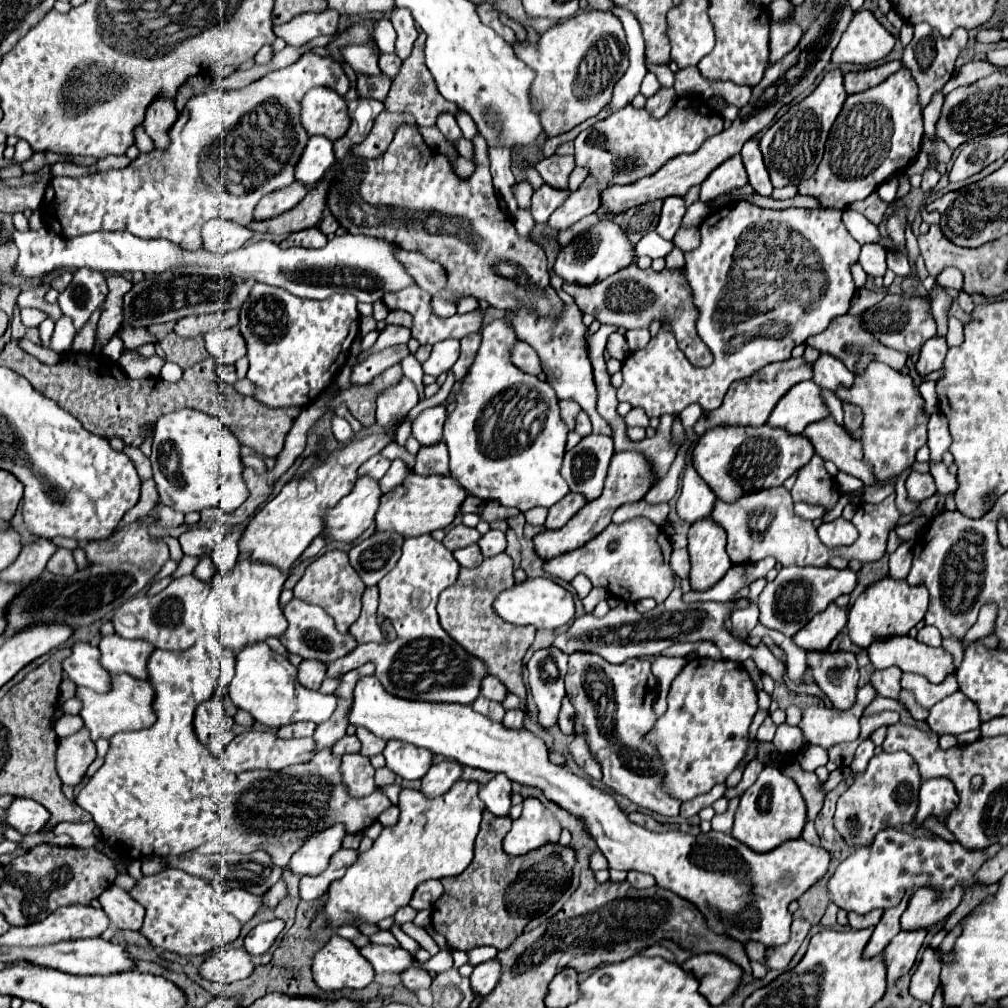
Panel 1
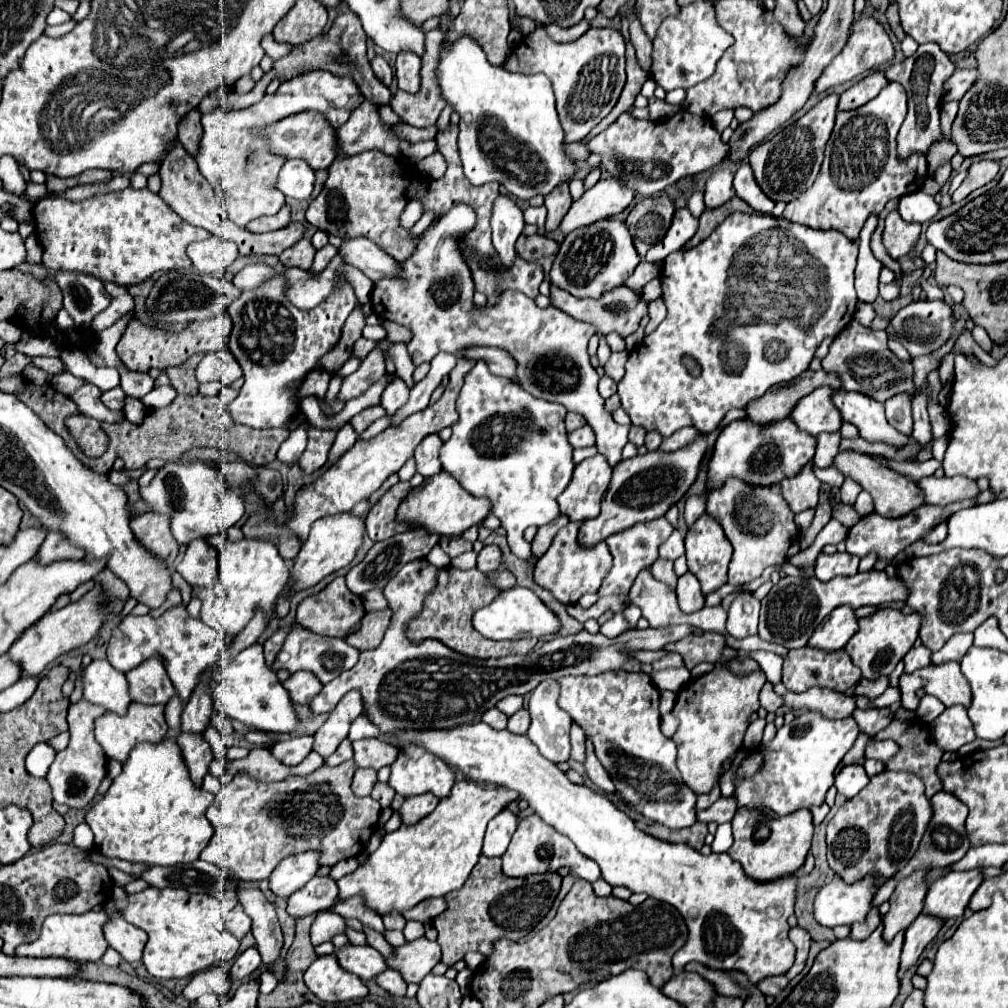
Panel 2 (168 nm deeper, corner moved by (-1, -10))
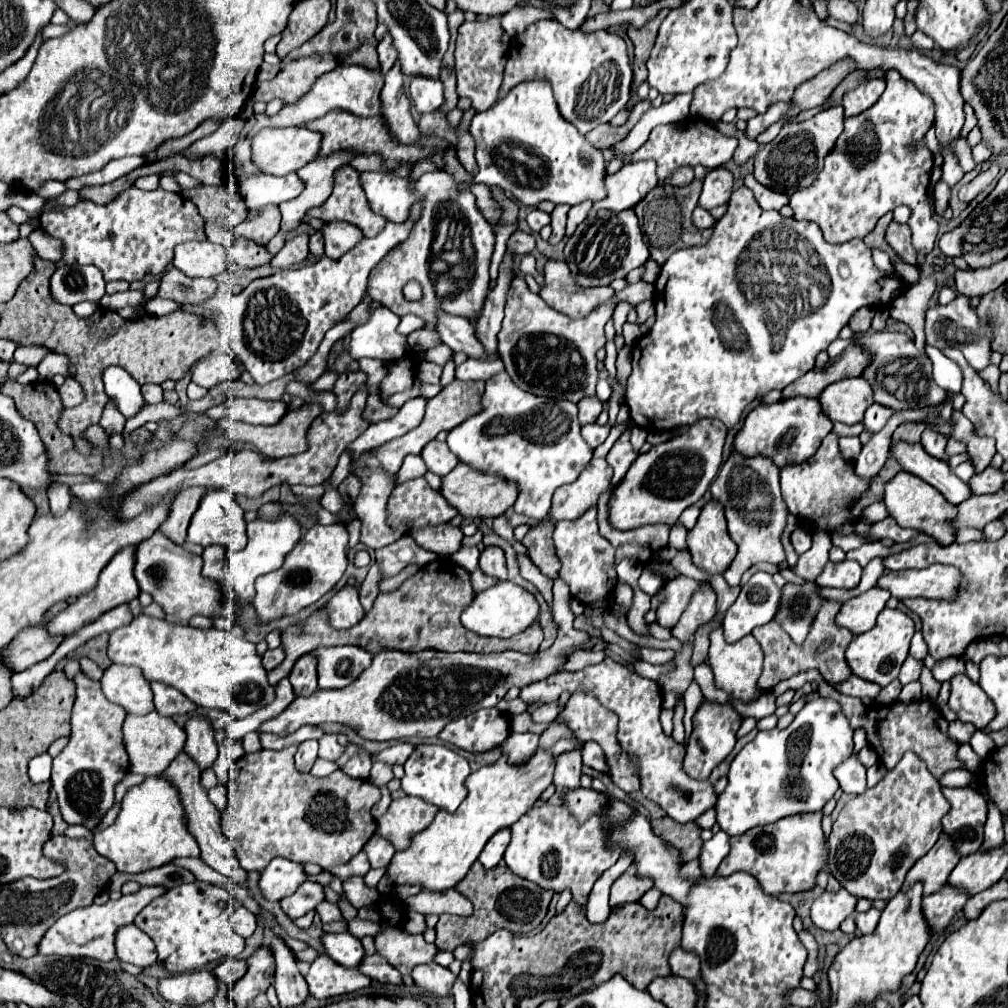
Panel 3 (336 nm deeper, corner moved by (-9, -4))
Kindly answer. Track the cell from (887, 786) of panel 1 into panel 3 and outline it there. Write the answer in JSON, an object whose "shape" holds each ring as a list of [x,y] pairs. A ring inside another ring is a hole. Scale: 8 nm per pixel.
{"shape":[[[908,751],[902,761],[878,781],[878,785],[850,799],[840,811],[828,837],[828,867],[832,875],[840,881],[844,889],[856,893],[856,897],[866,897],[874,901],[892,899],[900,891],[908,869],[918,861],[920,855],[926,855],[940,837],[940,821],[948,813],[948,809],[950,805],[940,791],[940,783],[928,773],[924,761]]]}

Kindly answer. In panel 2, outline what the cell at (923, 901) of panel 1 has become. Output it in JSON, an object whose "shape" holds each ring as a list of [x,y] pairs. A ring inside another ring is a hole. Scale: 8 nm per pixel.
{"shape":[[[982,869],[948,871],[930,885],[924,901],[924,913],[942,919],[960,917],[982,879]]]}

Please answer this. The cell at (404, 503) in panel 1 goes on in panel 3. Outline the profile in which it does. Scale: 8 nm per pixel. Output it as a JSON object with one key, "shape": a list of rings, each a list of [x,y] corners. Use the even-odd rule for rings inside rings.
{"shape":[[[458,463],[448,475],[442,477],[440,495],[466,519],[486,519],[486,517],[492,519],[492,517],[504,515],[514,505],[518,497],[518,489],[510,481],[476,473],[476,469],[470,469],[468,465]]]}

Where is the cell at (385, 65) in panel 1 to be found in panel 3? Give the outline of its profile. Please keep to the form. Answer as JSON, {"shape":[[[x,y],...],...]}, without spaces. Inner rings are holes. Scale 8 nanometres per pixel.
{"shape":[[[388,35],[378,43],[378,57],[380,57],[382,75],[386,75],[390,71],[390,67],[396,63],[396,51],[392,49],[392,41]]]}

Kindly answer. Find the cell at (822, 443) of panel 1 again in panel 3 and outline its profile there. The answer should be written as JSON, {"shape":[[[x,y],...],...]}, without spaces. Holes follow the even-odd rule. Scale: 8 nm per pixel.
{"shape":[[[898,471],[890,481],[884,483],[884,503],[900,527],[920,529],[926,535],[932,535],[940,545],[950,545],[954,541],[954,529],[948,525],[948,521],[956,517],[956,507],[952,507],[938,489],[920,477],[908,471]]]}

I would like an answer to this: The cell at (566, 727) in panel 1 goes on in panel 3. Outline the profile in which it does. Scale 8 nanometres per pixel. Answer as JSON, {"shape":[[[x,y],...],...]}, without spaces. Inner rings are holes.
{"shape":[[[586,741],[582,743],[582,761],[584,765],[596,769],[596,771],[606,771],[606,759],[604,759],[604,753],[600,749],[600,745],[596,741]]]}

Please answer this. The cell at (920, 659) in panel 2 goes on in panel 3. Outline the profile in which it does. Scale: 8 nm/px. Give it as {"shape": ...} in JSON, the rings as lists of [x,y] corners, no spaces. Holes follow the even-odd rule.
{"shape":[[[908,655],[908,659],[904,661],[904,665],[902,665],[902,669],[900,669],[900,675],[898,675],[900,683],[906,685],[906,683],[910,683],[910,681],[916,681],[916,679],[920,677],[922,667],[924,667],[924,661],[922,661],[922,659],[914,659],[912,655]]]}

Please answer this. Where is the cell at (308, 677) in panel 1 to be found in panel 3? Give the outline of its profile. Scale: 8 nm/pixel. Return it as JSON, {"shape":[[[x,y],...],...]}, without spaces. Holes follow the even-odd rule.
{"shape":[[[312,653],[302,655],[292,671],[290,671],[290,683],[294,687],[296,697],[308,697],[318,691],[318,673],[316,673],[316,657]]]}

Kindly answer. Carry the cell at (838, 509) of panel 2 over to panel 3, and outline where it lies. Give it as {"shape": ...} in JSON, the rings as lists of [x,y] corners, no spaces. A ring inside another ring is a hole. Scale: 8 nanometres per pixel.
{"shape":[[[882,501],[868,505],[868,507],[862,511],[862,515],[860,515],[860,519],[862,519],[864,523],[876,523],[876,521],[880,521],[880,519],[884,519],[884,517],[888,517],[888,511],[886,511],[886,505],[884,505]]]}

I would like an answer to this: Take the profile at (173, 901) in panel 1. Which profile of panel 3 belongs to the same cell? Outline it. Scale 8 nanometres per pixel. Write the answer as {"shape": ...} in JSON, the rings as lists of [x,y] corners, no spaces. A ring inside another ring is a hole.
{"shape":[[[186,883],[168,889],[164,895],[152,899],[146,909],[142,909],[134,923],[152,937],[156,943],[156,965],[164,967],[166,971],[184,973],[202,969],[204,965],[238,957],[244,949],[244,937],[232,931],[230,915],[234,913],[234,897],[218,885],[210,883]]]}

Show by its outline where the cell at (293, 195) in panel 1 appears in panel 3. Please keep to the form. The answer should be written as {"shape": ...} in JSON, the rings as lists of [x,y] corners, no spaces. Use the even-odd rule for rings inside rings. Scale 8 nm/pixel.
{"shape":[[[266,205],[258,215],[244,219],[234,233],[240,237],[250,237],[252,241],[266,245],[280,229],[280,209],[278,205]]]}

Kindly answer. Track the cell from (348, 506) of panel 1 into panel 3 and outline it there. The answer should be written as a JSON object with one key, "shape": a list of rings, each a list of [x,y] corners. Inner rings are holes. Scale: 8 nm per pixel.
{"shape":[[[316,523],[306,531],[306,535],[296,543],[296,547],[284,557],[280,569],[260,575],[256,579],[256,597],[254,607],[258,613],[258,623],[270,623],[284,615],[294,615],[300,609],[316,603],[326,591],[330,591],[348,567],[348,527],[344,523],[320,525]],[[256,601],[274,601],[274,603],[256,603]],[[280,601],[280,605],[276,603]]]}

